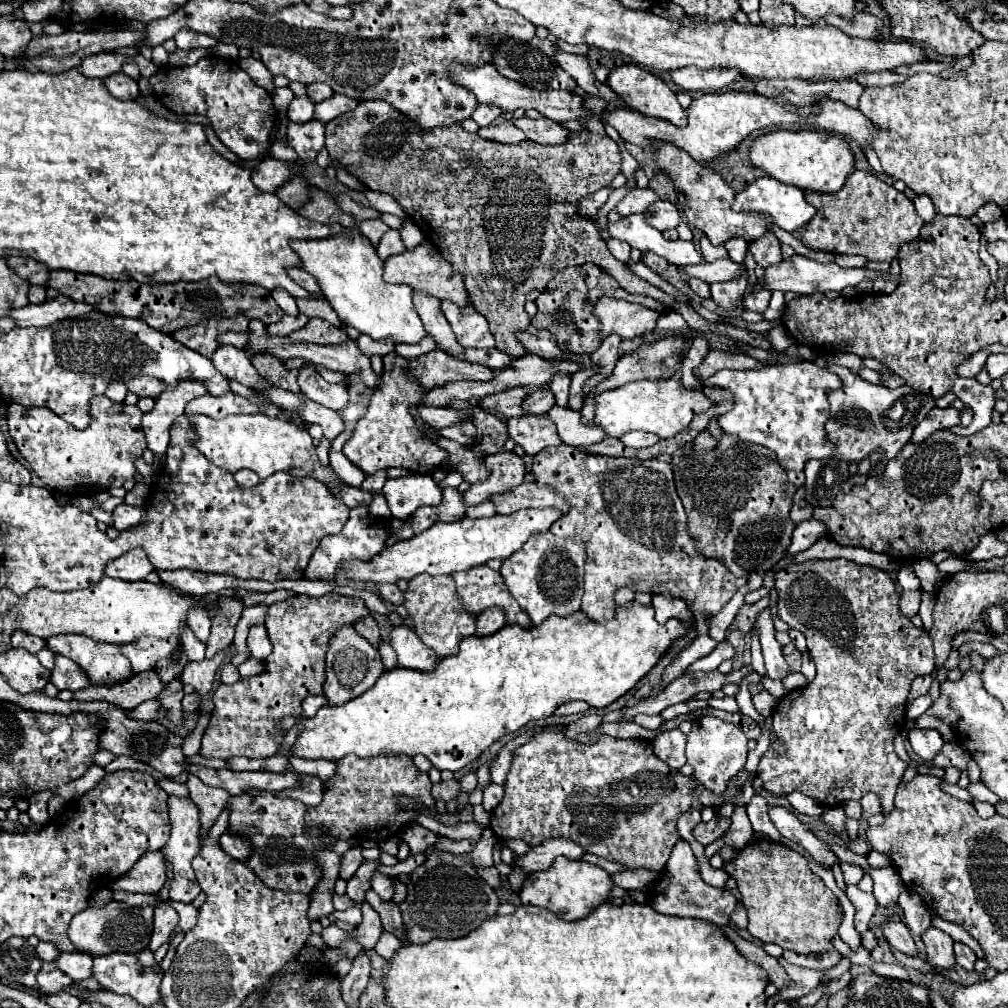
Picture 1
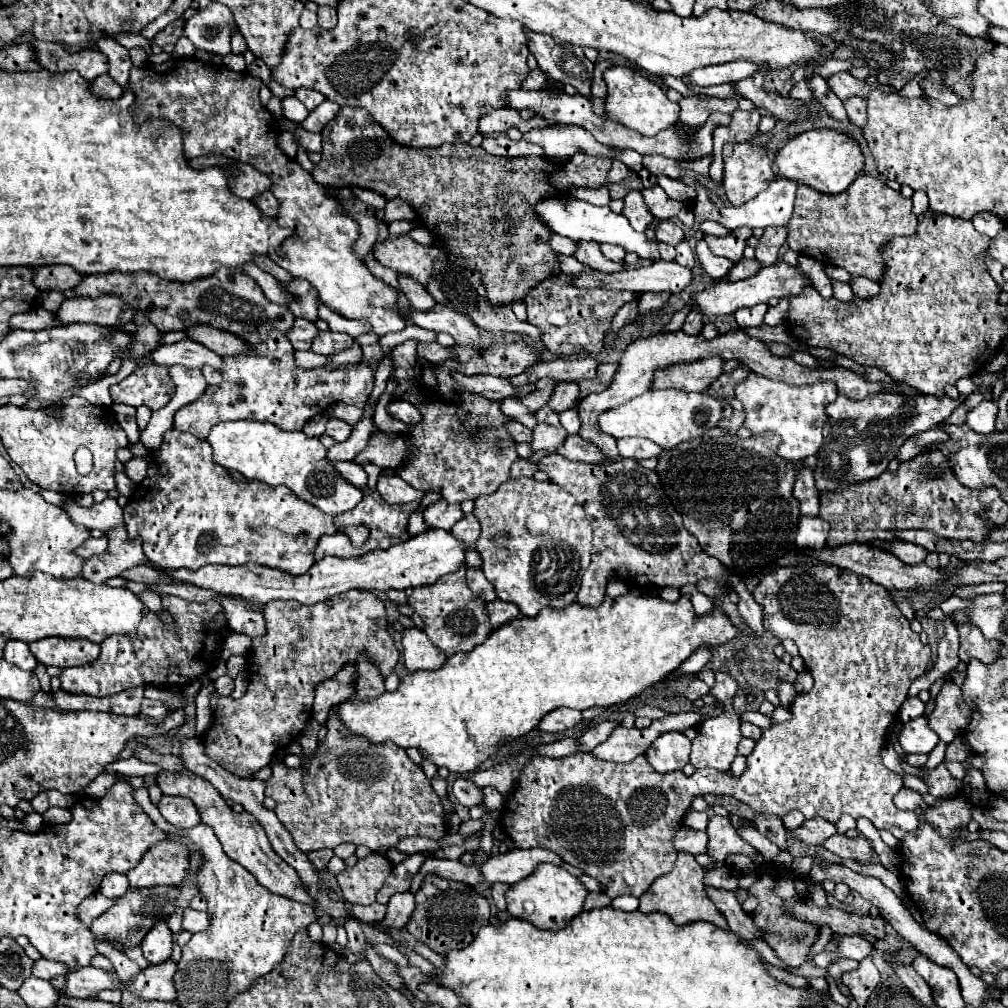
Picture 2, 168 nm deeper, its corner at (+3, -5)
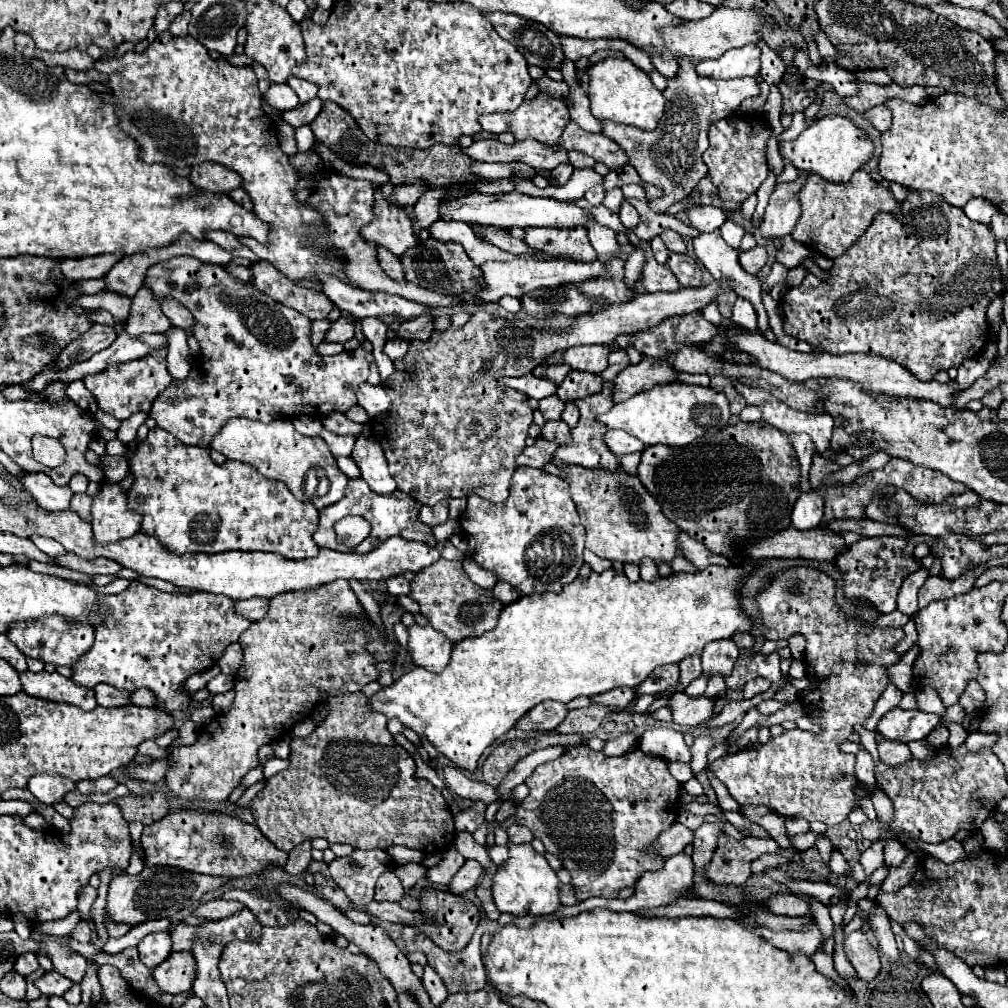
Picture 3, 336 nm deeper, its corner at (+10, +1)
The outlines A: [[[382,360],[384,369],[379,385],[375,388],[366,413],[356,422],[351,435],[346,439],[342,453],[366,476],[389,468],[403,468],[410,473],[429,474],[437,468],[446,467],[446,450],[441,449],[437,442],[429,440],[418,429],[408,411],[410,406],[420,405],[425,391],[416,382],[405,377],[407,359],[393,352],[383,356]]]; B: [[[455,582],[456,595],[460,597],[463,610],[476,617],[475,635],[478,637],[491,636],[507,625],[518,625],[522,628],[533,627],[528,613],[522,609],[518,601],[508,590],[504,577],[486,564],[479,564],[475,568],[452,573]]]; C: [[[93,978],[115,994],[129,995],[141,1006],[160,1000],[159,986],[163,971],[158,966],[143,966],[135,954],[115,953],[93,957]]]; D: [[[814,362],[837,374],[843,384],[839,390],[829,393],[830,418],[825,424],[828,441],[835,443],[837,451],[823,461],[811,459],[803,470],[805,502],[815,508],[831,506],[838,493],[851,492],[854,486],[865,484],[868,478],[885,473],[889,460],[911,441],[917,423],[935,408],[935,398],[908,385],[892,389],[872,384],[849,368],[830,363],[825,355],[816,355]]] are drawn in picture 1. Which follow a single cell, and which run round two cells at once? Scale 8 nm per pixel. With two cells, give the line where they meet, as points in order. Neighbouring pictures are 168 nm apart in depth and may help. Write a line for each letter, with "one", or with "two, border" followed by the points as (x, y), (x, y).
A: one
B: two, border (476, 617), (485, 609), (496, 606), (503, 614), (506, 625)
C: one
D: one

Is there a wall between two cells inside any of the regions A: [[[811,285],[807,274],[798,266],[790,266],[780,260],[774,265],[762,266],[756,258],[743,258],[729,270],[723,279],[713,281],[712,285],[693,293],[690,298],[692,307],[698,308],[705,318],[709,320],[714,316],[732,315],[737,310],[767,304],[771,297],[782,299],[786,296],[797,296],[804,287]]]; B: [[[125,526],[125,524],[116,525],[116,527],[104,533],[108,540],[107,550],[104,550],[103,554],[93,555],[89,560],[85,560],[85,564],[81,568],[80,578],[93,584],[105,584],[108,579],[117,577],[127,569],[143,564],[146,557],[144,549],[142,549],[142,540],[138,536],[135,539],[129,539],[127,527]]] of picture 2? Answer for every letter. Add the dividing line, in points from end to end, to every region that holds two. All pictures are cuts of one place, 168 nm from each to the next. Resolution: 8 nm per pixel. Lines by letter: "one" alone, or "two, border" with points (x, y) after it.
A: two, border (762, 267), (747, 278), (738, 280), (724, 278)
B: one

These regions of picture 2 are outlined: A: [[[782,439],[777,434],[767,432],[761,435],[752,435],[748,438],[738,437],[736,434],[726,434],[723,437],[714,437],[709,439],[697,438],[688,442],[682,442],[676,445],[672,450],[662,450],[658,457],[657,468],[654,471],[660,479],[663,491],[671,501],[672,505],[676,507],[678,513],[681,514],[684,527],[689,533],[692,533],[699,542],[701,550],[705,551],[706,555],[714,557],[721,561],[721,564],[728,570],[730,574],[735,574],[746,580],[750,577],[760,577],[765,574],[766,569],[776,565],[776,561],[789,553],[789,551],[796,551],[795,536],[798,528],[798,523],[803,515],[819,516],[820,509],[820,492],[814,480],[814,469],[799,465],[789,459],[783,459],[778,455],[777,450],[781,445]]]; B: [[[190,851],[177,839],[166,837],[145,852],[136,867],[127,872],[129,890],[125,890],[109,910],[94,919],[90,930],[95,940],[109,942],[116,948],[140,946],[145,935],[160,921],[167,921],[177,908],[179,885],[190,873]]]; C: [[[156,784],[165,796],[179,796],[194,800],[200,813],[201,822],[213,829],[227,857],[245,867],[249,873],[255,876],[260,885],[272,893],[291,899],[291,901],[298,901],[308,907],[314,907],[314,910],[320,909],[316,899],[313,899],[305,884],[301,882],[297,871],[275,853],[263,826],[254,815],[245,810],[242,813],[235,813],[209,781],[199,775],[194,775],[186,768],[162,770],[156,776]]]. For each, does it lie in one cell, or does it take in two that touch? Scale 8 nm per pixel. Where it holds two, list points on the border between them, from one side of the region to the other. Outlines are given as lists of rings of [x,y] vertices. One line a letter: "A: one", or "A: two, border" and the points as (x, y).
A: two, border (797, 466), (792, 494), (799, 502), (799, 512), (802, 515)
B: two, border (130, 886), (134, 888), (148, 887), (155, 884), (175, 884), (177, 886)
C: one

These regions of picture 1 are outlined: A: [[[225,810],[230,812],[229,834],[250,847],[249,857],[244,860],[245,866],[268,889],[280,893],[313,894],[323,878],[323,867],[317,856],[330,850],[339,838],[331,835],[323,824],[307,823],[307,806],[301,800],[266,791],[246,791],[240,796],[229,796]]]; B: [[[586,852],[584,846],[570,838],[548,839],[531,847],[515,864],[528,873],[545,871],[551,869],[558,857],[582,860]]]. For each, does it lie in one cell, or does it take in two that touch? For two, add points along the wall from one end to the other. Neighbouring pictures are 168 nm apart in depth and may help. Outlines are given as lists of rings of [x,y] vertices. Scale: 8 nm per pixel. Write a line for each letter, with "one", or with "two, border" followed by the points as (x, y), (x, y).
A: one
B: one

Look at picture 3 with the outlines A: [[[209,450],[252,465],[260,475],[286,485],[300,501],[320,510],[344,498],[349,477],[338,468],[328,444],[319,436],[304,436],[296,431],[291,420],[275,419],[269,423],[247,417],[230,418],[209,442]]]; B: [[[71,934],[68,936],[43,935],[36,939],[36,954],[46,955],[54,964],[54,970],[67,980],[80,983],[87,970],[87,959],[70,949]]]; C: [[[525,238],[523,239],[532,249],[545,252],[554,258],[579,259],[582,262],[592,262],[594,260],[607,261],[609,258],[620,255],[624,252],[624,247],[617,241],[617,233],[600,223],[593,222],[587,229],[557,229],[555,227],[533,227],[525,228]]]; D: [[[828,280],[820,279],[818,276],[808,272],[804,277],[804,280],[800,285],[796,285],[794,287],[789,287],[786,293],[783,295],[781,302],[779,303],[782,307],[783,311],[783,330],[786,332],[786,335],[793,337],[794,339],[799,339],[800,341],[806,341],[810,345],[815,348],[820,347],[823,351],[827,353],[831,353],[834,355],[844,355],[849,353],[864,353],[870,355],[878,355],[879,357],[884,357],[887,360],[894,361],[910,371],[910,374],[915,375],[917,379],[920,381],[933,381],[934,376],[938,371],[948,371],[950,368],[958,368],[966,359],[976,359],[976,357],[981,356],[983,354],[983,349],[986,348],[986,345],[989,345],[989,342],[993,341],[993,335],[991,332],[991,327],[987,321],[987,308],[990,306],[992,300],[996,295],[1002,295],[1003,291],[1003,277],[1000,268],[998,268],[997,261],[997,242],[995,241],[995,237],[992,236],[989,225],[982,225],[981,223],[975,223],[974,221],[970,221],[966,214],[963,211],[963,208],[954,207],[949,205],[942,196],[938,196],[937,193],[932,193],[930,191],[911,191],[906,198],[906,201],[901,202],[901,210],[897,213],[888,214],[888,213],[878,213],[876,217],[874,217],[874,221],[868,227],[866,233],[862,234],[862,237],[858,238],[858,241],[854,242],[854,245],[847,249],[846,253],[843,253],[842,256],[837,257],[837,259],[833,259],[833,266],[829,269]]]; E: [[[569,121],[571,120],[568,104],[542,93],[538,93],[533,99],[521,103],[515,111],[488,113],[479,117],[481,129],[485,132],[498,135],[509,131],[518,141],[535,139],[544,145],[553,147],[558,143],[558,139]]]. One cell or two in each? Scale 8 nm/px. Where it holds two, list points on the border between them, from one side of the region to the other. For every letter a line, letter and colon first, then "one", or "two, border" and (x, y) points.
A: one
B: one
C: two, border (587, 229), (589, 243), (600, 258)
D: one
E: one

